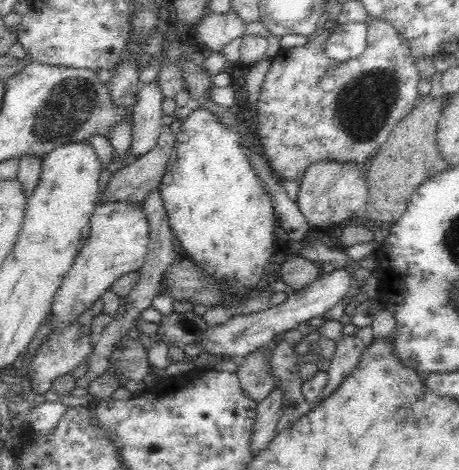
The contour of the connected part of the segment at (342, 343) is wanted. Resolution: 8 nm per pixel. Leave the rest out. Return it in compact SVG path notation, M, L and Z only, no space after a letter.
M357 334L343 336L340 341L337 341L327 371L328 380L326 386L324 386L319 399L312 403L311 406L316 406L317 402L324 401L328 395L335 392L336 387L340 386L341 382L344 382L344 378L358 366L358 360L360 360L360 356L362 356L362 352L366 347L366 343Z

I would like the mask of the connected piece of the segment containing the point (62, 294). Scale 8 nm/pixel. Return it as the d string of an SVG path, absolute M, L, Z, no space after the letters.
M106 201L94 209L89 223L91 224L91 233L80 246L78 256L76 256L70 271L64 276L60 288L55 292L52 299L49 313L54 318L54 322L52 322L53 328L66 328L70 322L75 322L76 316L82 314L87 308L91 308L96 298L100 298L104 290L111 288L112 282L116 278L120 278L122 274L139 270L145 262L151 240L151 230L142 203Z

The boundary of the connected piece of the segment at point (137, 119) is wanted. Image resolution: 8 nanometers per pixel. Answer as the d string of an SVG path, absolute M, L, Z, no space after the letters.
M157 78L141 86L137 94L137 103L133 106L132 154L134 156L143 156L156 146L163 128L162 120L165 117L162 110L164 99Z

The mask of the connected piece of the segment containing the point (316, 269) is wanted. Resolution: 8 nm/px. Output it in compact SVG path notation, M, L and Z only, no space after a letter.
M290 256L280 265L278 275L288 286L300 290L300 288L310 284L312 280L316 280L321 272L321 264L301 256Z

